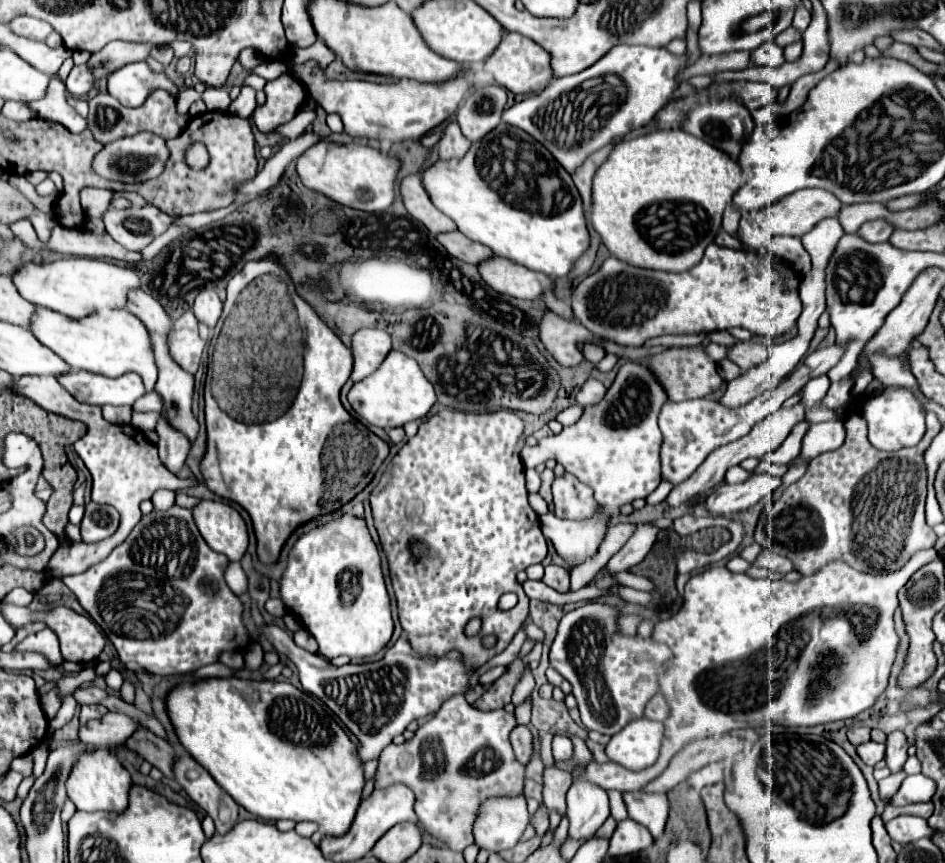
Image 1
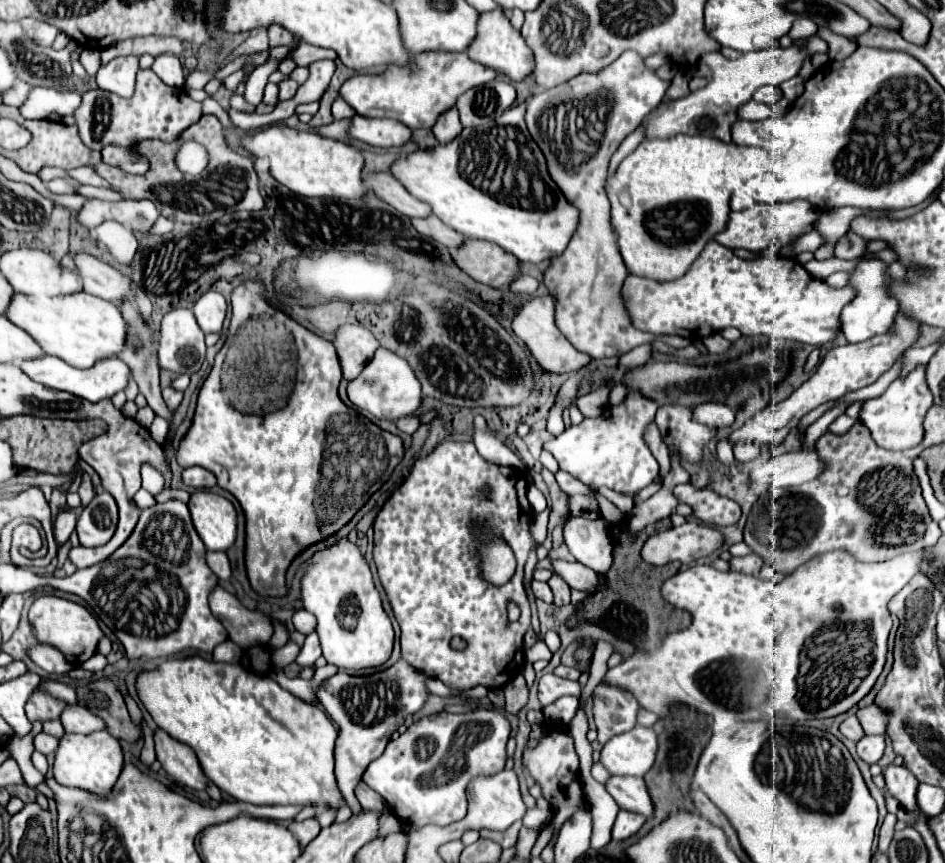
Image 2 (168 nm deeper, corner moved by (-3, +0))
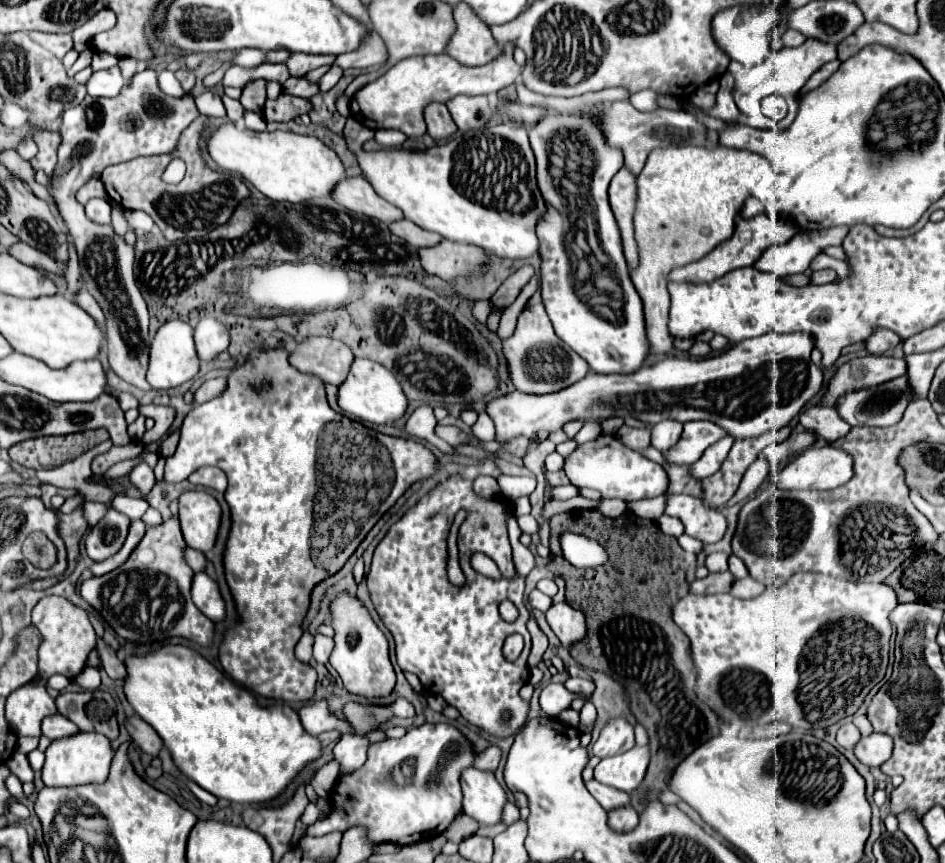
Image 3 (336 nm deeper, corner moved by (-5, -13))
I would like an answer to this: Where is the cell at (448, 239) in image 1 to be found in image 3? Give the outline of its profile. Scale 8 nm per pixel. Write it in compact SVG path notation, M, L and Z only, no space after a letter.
M399 220L395 224L389 226L391 232L399 238L403 238L405 242L409 242L411 246L415 248L431 248L431 246L437 246L443 238L437 234L437 232L429 232L429 230L423 230L419 228L415 222L411 220Z

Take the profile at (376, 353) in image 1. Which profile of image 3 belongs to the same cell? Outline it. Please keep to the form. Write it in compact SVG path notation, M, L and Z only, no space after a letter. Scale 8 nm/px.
M309 338L297 342L289 356L289 362L299 372L315 374L333 386L341 386L347 380L353 360L353 350L335 338Z

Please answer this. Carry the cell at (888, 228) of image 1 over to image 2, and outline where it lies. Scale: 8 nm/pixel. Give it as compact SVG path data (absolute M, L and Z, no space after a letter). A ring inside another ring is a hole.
M847 231L833 247L833 257L837 257L837 259L855 259L863 253L865 253L865 239L861 239L853 231ZM859 243L863 243L863 245L859 245Z

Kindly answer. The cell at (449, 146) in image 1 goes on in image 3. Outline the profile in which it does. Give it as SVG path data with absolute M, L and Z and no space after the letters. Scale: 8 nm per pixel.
M429 104L425 108L425 122L427 132L433 140L447 140L457 132L455 122L445 104Z

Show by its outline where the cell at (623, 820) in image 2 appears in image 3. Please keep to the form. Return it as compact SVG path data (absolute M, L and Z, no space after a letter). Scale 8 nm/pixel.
M619 808L615 812L609 812L609 828L613 832L631 832L639 824L639 814L633 808Z

